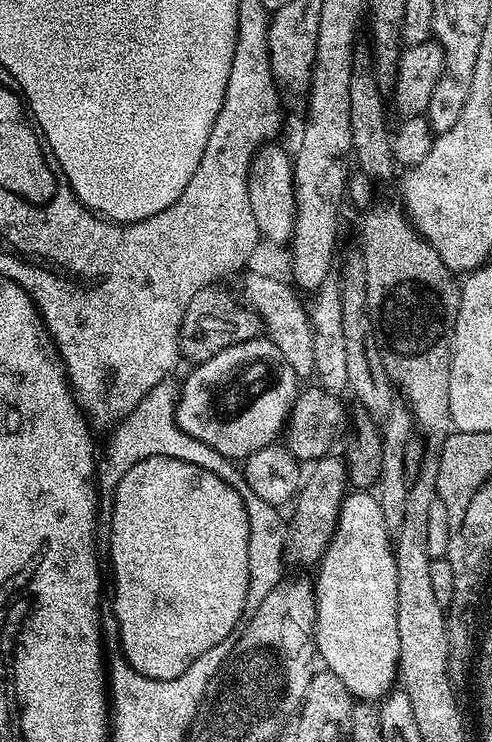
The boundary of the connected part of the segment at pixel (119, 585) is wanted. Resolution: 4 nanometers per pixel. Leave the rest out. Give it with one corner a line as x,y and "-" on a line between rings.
151,456
134,466
130,466
130,470
126,470
126,474
118,482
116,493
114,494
114,502
110,505
112,517
108,520
108,564
112,567
112,612
116,615
118,640
144,640
144,656
196,656
196,652
208,648
208,644
212,644
215,640
220,640
220,636
224,636
224,632
228,632
228,628
232,626
237,615
242,614
246,610
248,602
248,533
250,531
248,508
244,505
243,498
224,479
223,475
210,470
202,470
198,466
191,464
190,461
171,460
165,456

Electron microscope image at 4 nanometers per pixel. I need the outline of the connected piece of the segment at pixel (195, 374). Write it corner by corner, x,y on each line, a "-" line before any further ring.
253,338
230,346
226,350
222,350
218,354
214,354
208,360
203,360
202,363
195,365
191,369
193,372
184,380
184,385
181,383
178,388
178,399
176,401
176,424
190,438
194,438
198,442
202,442
206,446
213,448
218,454
222,454
224,459
229,462
243,462
248,459
250,454
254,454
258,450
262,450
267,444
273,443
283,433
285,424
288,423
288,416
292,412
292,403
296,401
298,395
298,379
295,371
287,365
286,360
282,356
282,352
278,350
278,346
267,338

